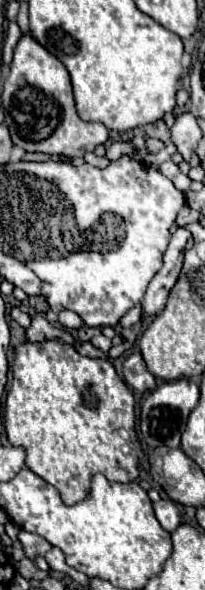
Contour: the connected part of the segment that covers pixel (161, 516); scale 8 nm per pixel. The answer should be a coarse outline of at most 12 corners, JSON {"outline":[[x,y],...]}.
{"outline":[[172,500],[152,504],[160,526],[174,532],[180,526],[180,512]]}

